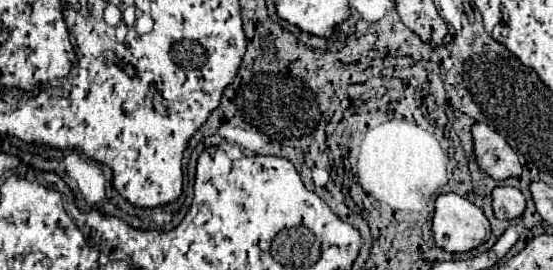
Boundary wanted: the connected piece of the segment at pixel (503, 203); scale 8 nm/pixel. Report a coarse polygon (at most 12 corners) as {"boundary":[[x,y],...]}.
{"boundary":[[493,189],[497,219],[517,219],[525,211],[519,189]]}

